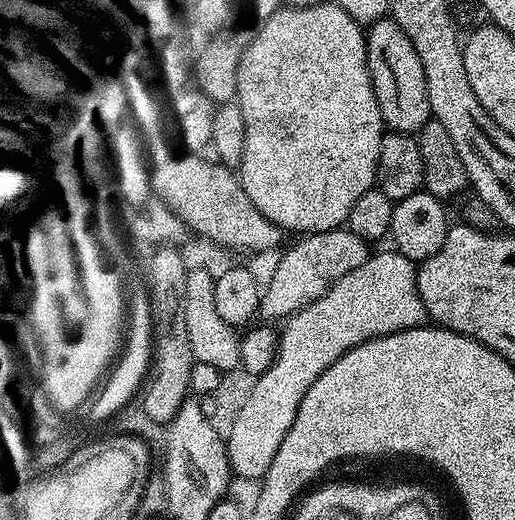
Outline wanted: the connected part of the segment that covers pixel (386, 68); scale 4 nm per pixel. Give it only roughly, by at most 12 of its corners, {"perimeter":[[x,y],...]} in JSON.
{"perimeter":[[392,18],[365,33],[366,65],[391,132],[432,118],[416,46]]}

